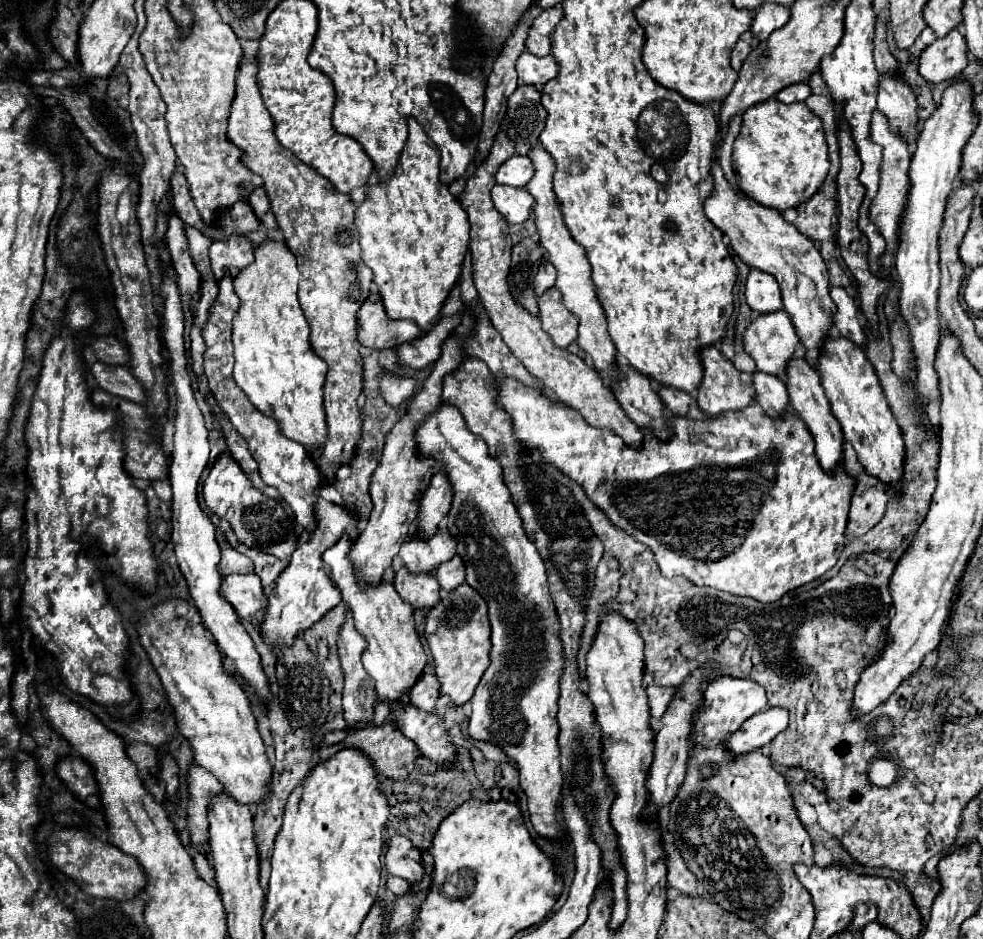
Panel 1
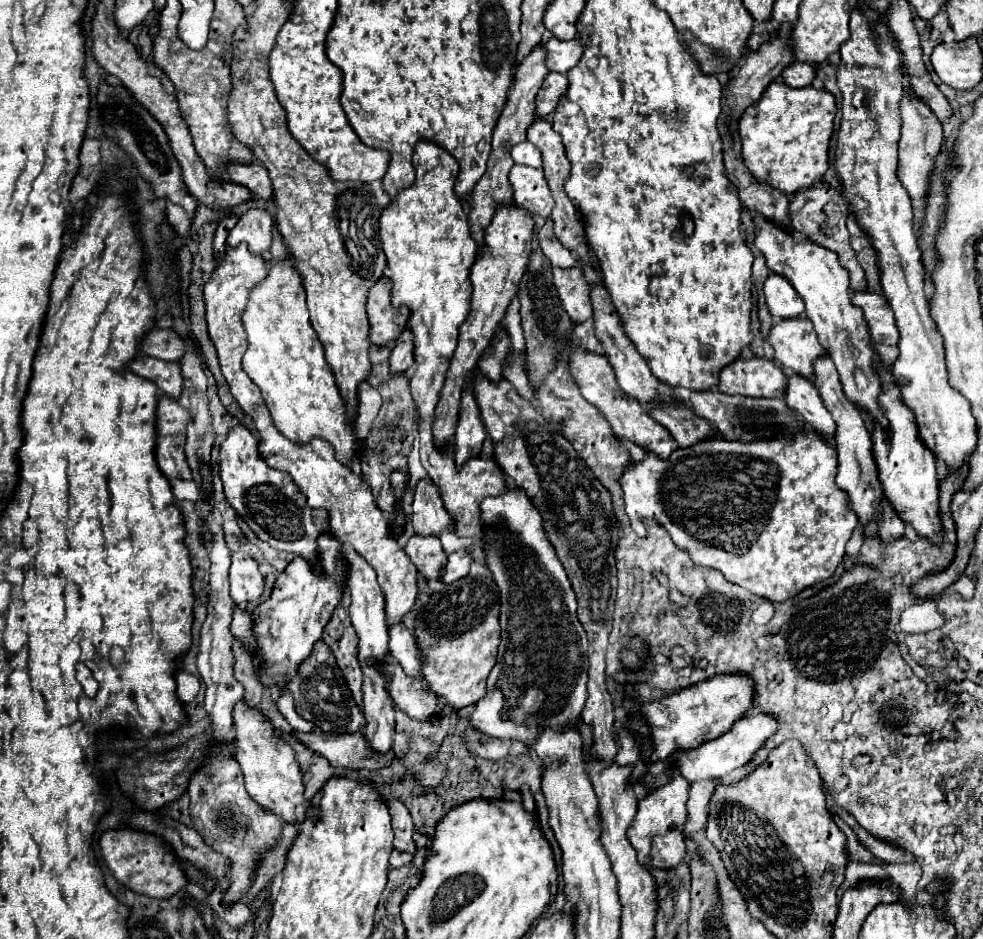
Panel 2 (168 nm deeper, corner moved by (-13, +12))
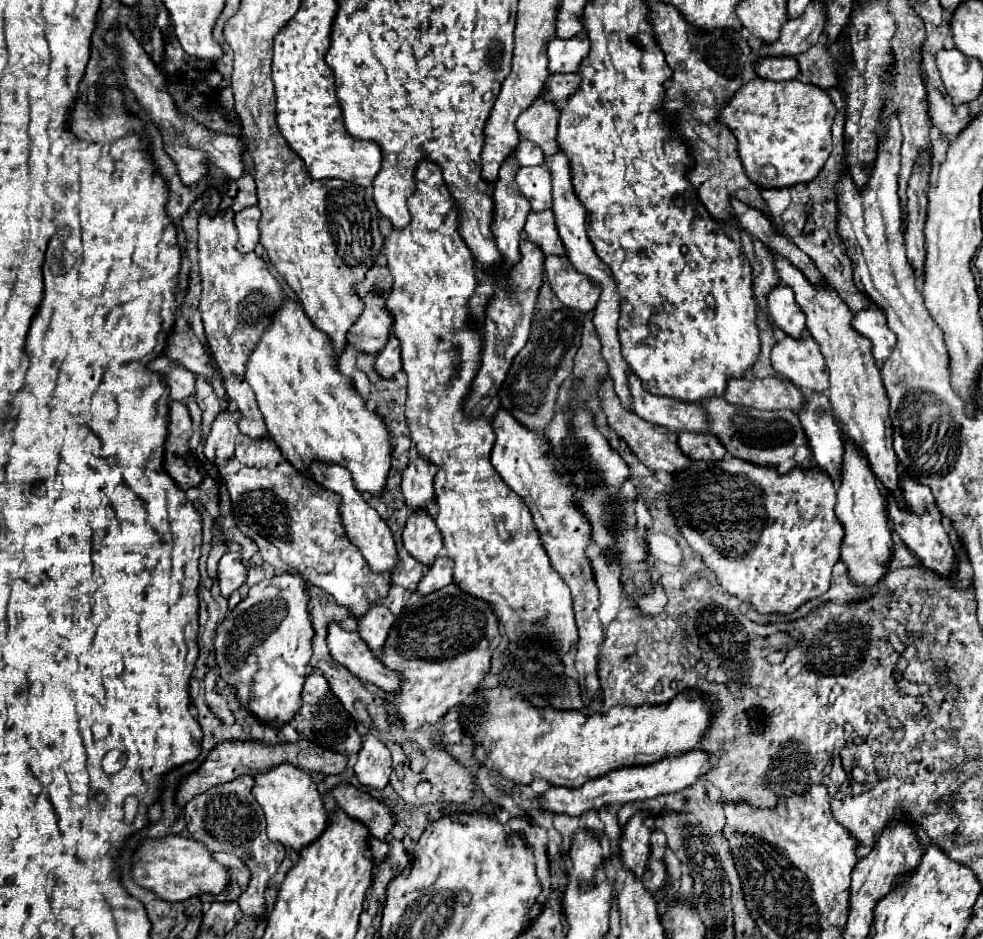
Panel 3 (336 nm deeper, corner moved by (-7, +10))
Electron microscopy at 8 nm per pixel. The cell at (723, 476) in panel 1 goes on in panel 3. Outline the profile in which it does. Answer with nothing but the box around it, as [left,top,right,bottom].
[670,458,844,614]

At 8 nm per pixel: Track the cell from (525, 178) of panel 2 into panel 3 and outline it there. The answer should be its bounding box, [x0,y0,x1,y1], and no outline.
[516,166,552,212]

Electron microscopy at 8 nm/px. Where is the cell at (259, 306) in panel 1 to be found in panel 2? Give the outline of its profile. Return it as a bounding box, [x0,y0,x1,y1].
[242,256,358,466]

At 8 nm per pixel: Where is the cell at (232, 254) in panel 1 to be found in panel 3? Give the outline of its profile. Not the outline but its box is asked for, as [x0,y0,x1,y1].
[234,206,260,252]

